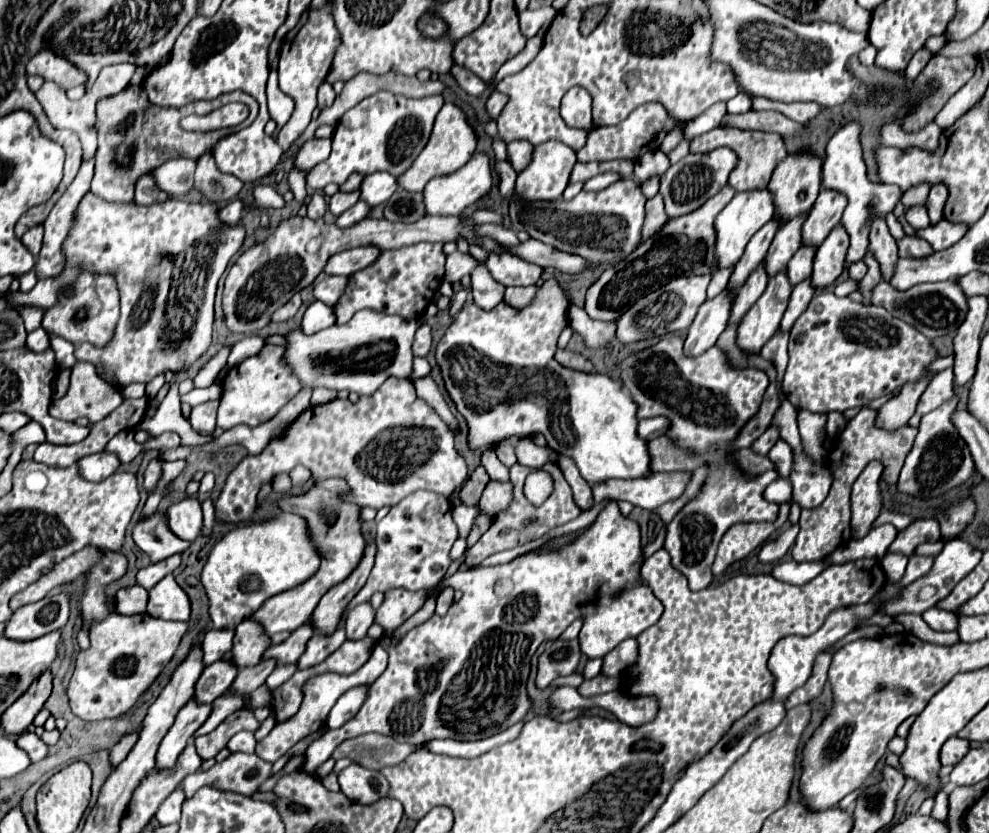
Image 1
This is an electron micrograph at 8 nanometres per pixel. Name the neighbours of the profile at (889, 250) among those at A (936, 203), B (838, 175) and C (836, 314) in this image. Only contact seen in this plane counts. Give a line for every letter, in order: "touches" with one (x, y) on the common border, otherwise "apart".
A: apart
B: touches (870, 231)
C: apart

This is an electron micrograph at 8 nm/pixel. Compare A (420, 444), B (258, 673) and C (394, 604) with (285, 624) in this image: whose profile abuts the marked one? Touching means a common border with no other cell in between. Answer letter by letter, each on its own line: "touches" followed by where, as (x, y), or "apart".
A: touches (342, 491)
B: apart
C: apart

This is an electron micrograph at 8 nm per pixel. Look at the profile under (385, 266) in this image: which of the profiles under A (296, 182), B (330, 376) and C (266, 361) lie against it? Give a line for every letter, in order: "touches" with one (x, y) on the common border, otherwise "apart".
A: apart
B: touches (379, 312)
C: apart

